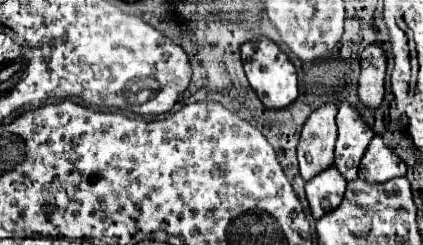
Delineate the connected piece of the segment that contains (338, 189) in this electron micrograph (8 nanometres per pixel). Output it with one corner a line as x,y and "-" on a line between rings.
333,163
325,171
321,171
317,177
309,179
305,183
305,191
307,191
311,215
315,219
321,219
321,215
327,215
329,211
333,211
343,199
345,185
347,181
343,179
343,175
337,171

